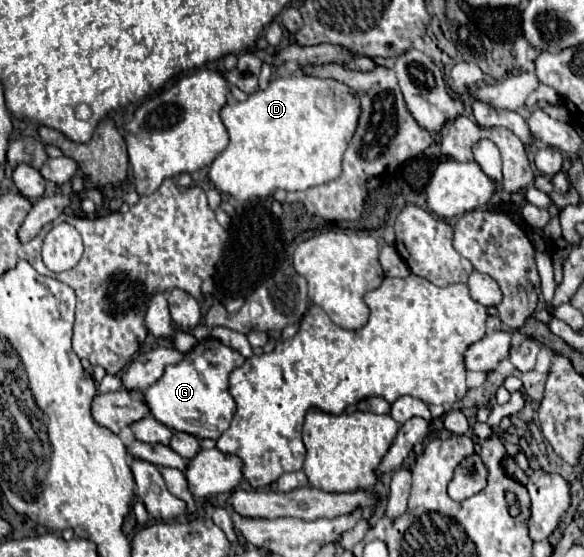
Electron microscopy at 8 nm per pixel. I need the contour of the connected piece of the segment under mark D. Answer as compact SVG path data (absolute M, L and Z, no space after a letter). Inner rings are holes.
M280 76L270 82L266 90L258 90L248 96L246 102L230 102L220 112L222 122L230 134L226 150L210 164L210 180L220 192L234 196L236 200L266 198L274 190L306 190L318 184L326 184L340 176L342 156L352 140L360 120L358 94L334 78L318 76Z

